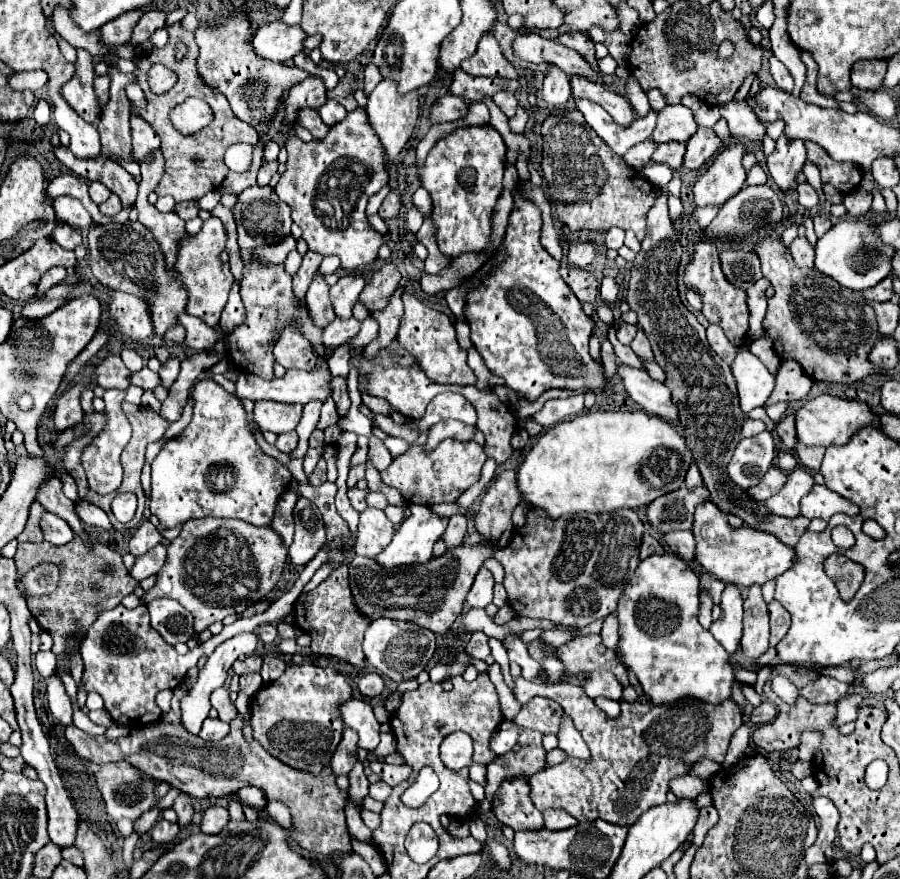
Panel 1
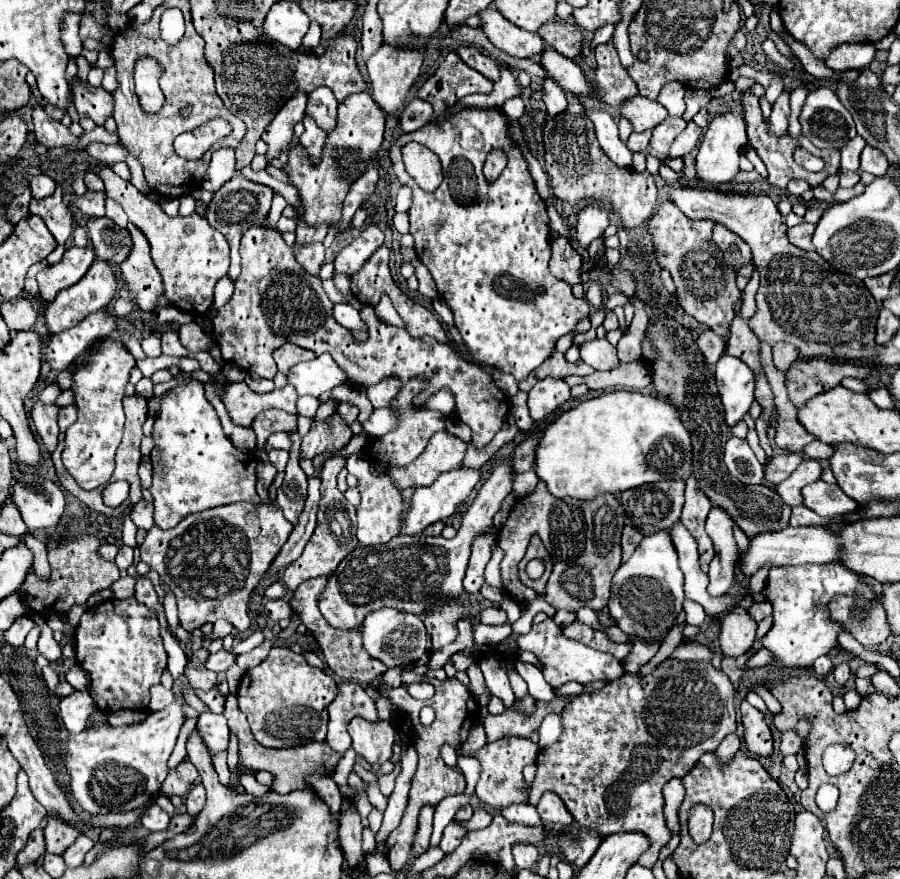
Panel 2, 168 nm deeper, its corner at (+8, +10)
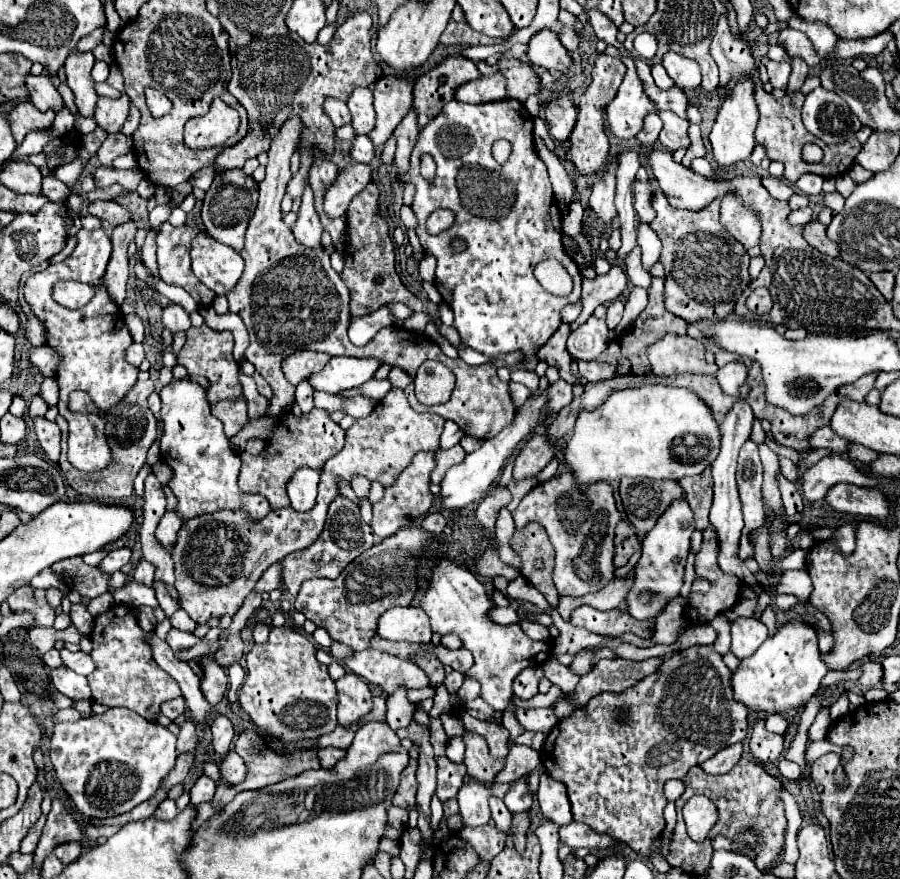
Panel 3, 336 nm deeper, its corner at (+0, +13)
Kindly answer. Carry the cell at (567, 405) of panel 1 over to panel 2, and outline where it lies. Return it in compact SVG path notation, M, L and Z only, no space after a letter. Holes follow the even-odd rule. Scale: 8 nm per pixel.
M546 377L538 381L532 391L528 393L528 409L530 417L534 421L540 421L542 417L556 411L562 403L570 399L570 385L562 379Z

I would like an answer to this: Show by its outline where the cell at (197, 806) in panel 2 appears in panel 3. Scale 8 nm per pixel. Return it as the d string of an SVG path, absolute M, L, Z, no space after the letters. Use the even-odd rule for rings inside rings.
M200 776L196 784L190 788L190 802L192 806L200 806L202 802L210 802L216 792L216 782L208 776Z

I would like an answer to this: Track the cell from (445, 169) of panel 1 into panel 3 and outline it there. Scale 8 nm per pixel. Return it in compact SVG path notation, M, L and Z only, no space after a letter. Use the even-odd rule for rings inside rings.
M512 98L500 100L500 102L488 102L488 104L462 104L462 102L448 102L442 112L428 122L428 126L420 132L418 142L412 152L412 166L408 174L404 174L404 182L416 184L416 196L412 202L412 210L418 216L418 238L426 252L434 254L438 260L436 266L436 288L442 296L442 300L452 308L454 312L454 328L460 334L460 346L468 346L476 352L482 352L486 356L498 356L508 352L524 352L526 360L522 362L526 370L532 370L538 360L536 352L544 346L544 342L558 330L560 326L560 310L580 300L580 270L576 262L564 252L562 246L562 226L560 226L560 210L554 202L552 186L548 180L548 172L544 162L538 158L534 148L534 122L528 110L522 102L516 102ZM496 140L508 140L512 144L510 160L508 164L498 164L492 156L492 144ZM428 154L436 162L436 174L434 180L428 182L420 176L420 158ZM448 208L454 212L454 224L432 236L426 232L424 222L426 218L438 210ZM454 238L464 238L468 242L468 248L464 252L454 252L450 248L450 242ZM546 258L560 260L568 274L574 280L574 290L566 298L558 298L550 292L546 292L538 280L534 278L534 268L538 262Z

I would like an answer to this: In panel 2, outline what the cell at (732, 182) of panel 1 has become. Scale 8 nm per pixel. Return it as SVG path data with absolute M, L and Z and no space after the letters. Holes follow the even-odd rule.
M724 113L720 117L716 117L706 133L704 139L700 143L698 155L696 155L696 173L698 179L706 185L720 185L720 183L728 183L740 169L738 169L738 161L740 161L740 151L748 145L748 137L746 137L746 123L738 113Z

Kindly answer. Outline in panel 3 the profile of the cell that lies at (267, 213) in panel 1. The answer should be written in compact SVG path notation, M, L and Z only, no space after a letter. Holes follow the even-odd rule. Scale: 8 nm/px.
M240 168L218 172L202 204L202 222L204 222L206 234L226 246L232 246L236 252L240 252L244 246L246 226L256 210L256 188L258 184L254 182L254 178L246 176Z

